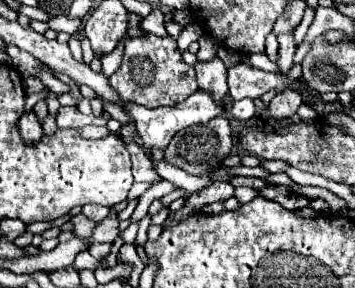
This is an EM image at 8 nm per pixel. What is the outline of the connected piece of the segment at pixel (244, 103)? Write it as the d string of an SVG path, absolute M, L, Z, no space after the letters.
M250 99L234 101L234 105L232 105L232 115L238 121L248 121L254 117L254 113L256 113L256 107L254 107L254 101L250 101Z

